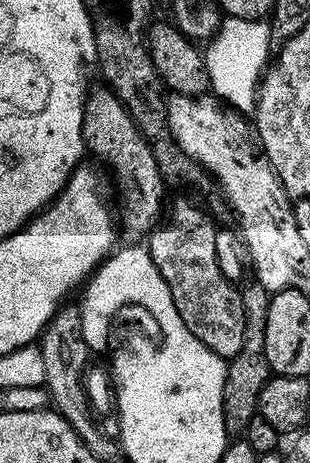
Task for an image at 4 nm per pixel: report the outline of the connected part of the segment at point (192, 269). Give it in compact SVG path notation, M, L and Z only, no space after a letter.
M176 198L173 202L171 199L166 217L147 235L146 249L150 260L154 260L154 268L158 268L162 280L166 280L170 288L182 324L186 324L186 328L190 328L195 338L202 340L210 352L227 360L242 348L246 312L242 308L237 283L228 280L218 266L214 252L217 223L203 205L188 198Z

